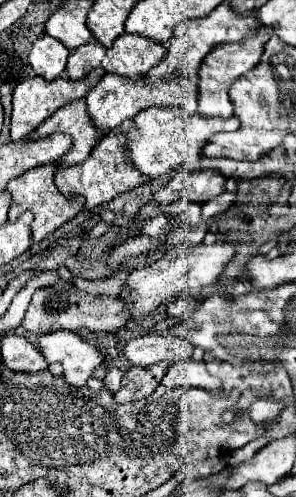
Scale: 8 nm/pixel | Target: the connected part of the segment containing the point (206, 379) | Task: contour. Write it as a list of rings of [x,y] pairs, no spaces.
[[[193,357],[169,365],[169,371],[161,383],[165,387],[199,387],[213,393],[221,391],[221,381],[207,373],[203,361],[197,361]]]

